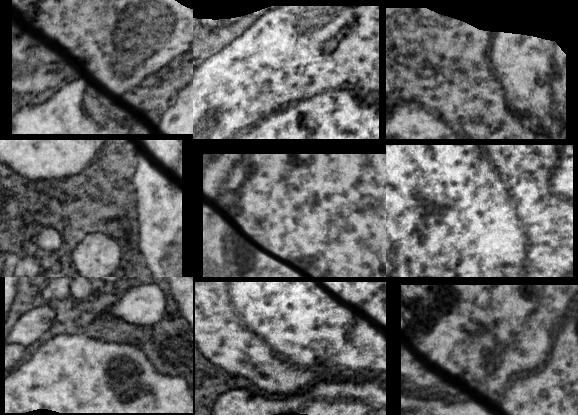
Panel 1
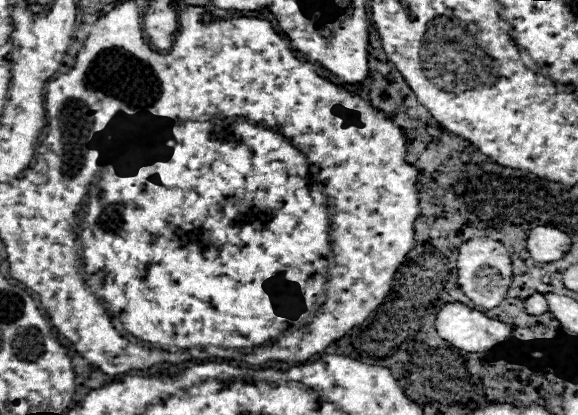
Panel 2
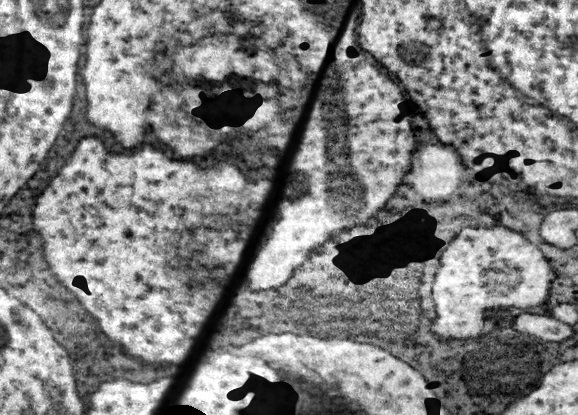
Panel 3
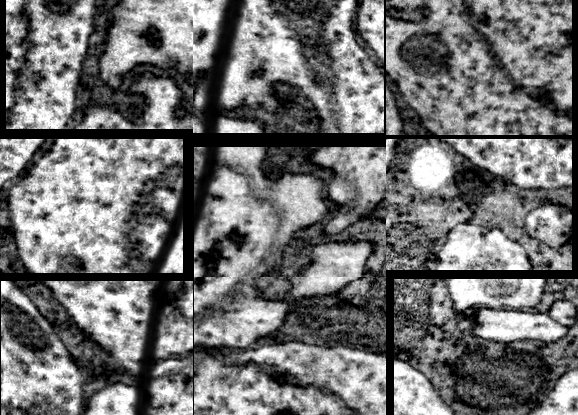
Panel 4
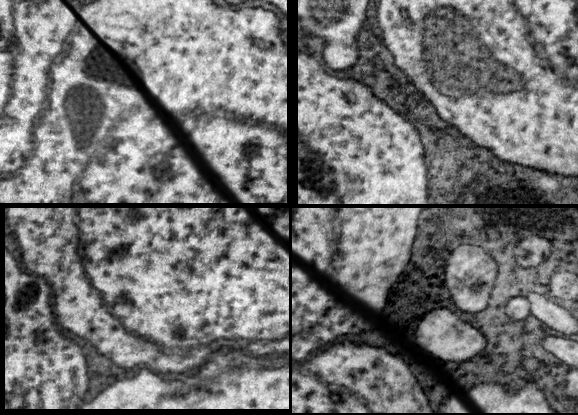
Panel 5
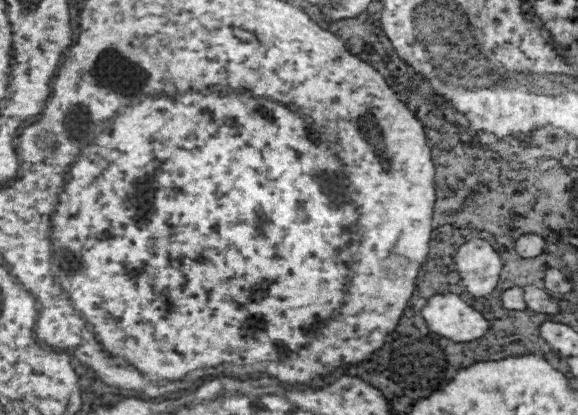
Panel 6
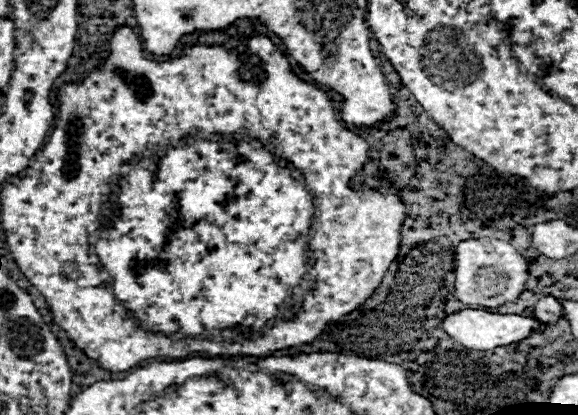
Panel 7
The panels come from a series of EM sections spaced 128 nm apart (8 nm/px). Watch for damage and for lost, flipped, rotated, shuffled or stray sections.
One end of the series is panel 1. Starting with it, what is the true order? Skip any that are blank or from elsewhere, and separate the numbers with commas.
1, 6, 5, 2, 7, 4, 3

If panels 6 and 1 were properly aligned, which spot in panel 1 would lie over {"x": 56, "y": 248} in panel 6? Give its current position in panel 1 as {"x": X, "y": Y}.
{"x": 509, "y": 262}

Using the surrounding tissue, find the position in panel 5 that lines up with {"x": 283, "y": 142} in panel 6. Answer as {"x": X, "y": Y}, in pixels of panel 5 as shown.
{"x": 267, "y": 150}

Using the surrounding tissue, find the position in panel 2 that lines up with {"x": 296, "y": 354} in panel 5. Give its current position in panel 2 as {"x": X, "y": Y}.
{"x": 280, "y": 369}

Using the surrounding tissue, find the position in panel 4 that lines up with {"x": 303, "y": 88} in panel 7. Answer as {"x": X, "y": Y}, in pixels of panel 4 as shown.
{"x": 283, "y": 79}

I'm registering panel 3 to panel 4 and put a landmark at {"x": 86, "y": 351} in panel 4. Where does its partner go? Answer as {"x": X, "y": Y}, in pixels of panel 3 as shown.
{"x": 89, "y": 351}

